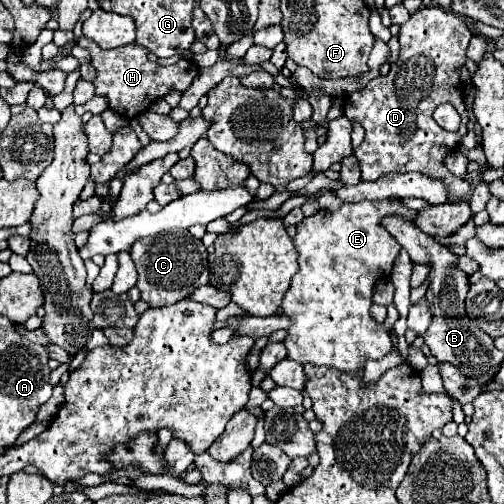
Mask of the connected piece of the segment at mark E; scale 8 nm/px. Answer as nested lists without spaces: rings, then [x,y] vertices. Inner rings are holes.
[[[378,199],[344,203],[338,211],[318,211],[296,225],[294,245],[298,251],[298,273],[292,277],[290,289],[284,295],[282,311],[290,319],[290,329],[282,341],[288,349],[288,357],[306,365],[324,365],[340,369],[346,373],[356,373],[364,369],[368,359],[382,359],[392,351],[392,339],[388,329],[370,315],[372,307],[372,287],[380,279],[388,279],[394,261],[400,253],[400,243],[386,231],[382,219],[388,215],[402,215],[406,221],[414,221],[418,211],[408,209],[400,199]]]

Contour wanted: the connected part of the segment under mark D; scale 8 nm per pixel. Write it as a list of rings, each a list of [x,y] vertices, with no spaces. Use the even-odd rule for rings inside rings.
[[[422,7],[400,27],[400,53],[392,63],[386,77],[376,77],[362,91],[348,95],[344,115],[358,121],[364,131],[364,143],[354,151],[362,181],[374,181],[386,173],[418,171],[428,177],[440,179],[448,187],[448,201],[464,201],[472,191],[466,179],[454,177],[446,165],[446,155],[458,147],[460,137],[466,133],[466,107],[462,99],[460,67],[466,61],[466,47],[472,33],[466,21],[440,7]],[[450,103],[458,109],[462,123],[458,133],[450,133],[436,125],[432,113],[438,105]]]

